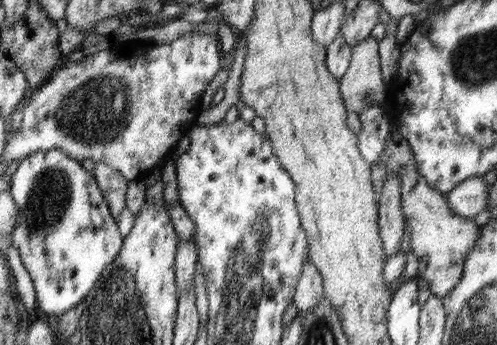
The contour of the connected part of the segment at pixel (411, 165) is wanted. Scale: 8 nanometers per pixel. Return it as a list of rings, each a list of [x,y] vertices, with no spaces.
[[[389,133],[385,140],[385,152],[377,164],[371,165],[374,189],[381,191],[389,177],[399,181],[401,189],[401,209],[405,225],[409,226],[410,249],[419,259],[418,274],[429,285],[432,294],[445,297],[462,281],[468,253],[478,243],[480,225],[475,221],[460,217],[451,210],[449,199],[438,190],[432,189],[419,174],[410,143],[403,137]]]

